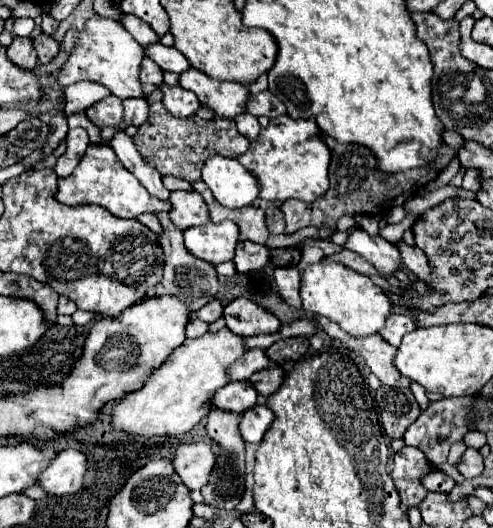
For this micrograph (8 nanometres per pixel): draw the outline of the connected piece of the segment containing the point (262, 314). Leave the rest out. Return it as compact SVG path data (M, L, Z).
M247 298L231 300L223 308L223 318L227 328L239 336L273 334L281 326L281 322L271 312L267 312L265 308L257 306Z

